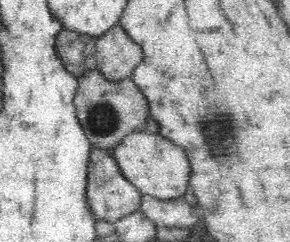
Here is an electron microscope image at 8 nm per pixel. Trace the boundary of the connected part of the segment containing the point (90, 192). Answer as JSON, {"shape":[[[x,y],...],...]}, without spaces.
{"shape":[[[92,145],[86,198],[96,221],[109,221],[114,224],[118,219],[139,210],[141,195],[142,193],[121,173],[114,156],[107,154],[105,149]]]}

